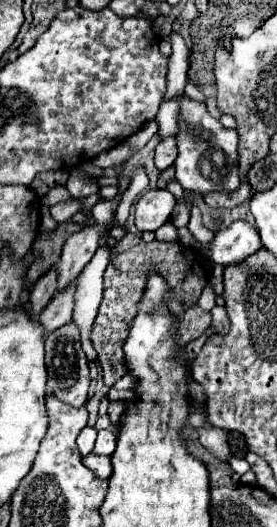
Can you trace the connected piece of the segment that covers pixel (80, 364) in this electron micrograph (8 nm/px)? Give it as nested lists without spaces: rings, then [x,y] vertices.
[[[75,321],[65,323],[45,339],[45,365],[47,365],[47,391],[71,407],[83,407],[89,391],[89,365],[81,347],[81,335]]]

